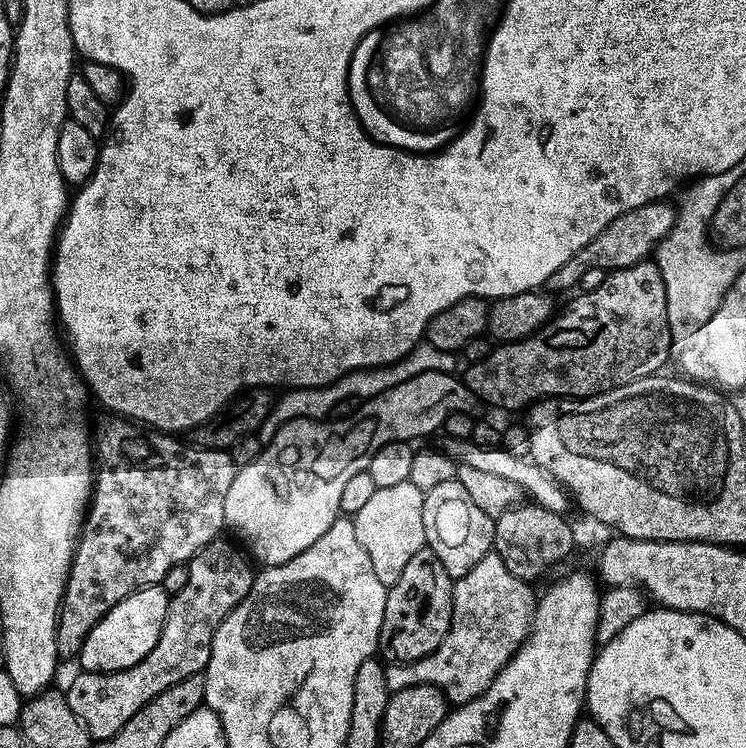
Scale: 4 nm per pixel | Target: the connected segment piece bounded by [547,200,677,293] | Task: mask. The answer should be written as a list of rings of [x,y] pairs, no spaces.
[[[653,200],[646,206],[638,206],[626,214],[614,218],[614,222],[610,222],[610,226],[606,230],[602,230],[602,234],[598,234],[598,238],[594,238],[586,246],[582,246],[582,250],[578,250],[578,254],[574,254],[574,258],[570,258],[570,262],[566,262],[566,266],[562,266],[560,270],[554,270],[554,274],[547,282],[547,287],[553,288],[553,290],[551,289],[553,293],[564,292],[567,288],[575,289],[579,285],[582,274],[586,274],[586,270],[603,268],[605,273],[610,273],[649,259],[655,253],[656,247],[670,234],[676,221],[676,213],[677,209],[673,205],[671,208],[668,202]]]

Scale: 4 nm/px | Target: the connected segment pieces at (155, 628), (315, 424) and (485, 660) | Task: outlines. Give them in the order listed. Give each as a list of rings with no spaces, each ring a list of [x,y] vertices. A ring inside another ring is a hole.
[[[160,584],[139,588],[122,598],[122,602],[115,604],[94,626],[94,630],[86,634],[86,642],[82,642],[78,657],[79,667],[86,672],[117,672],[142,662],[142,658],[154,650],[162,634],[169,599],[170,594]]]
[[[427,372],[408,378],[380,396],[365,399],[359,405],[361,408],[357,410],[353,420],[325,418],[285,422],[272,440],[263,445],[264,452],[258,453],[245,468],[243,465],[237,471],[234,482],[230,482],[224,511],[227,531],[233,532],[231,535],[247,549],[257,565],[260,563],[260,566],[273,568],[290,562],[290,558],[314,546],[314,542],[318,542],[318,538],[322,538],[322,534],[330,530],[330,526],[341,515],[342,488],[346,486],[346,482],[350,482],[350,478],[354,478],[354,474],[367,472],[370,458],[374,458],[374,454],[378,454],[382,446],[395,440],[416,442],[419,436],[428,436],[431,432],[439,433],[450,414],[471,413],[472,407],[477,407],[477,404],[476,397],[459,375],[450,372]]]
[[[495,550],[488,552],[466,575],[459,577],[452,586],[452,621],[446,638],[426,658],[415,660],[413,664],[389,663],[384,670],[386,686],[389,693],[402,690],[406,686],[422,686],[429,684],[444,692],[449,705],[459,706],[481,696],[506,665],[508,659],[516,655],[528,633],[532,631],[532,617],[536,614],[537,593],[532,593],[533,585],[527,580],[520,580],[510,570],[506,570],[506,562]]]

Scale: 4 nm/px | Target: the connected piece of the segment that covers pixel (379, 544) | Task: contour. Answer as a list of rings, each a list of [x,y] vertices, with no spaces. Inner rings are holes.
[[[408,480],[398,482],[398,486],[376,488],[373,496],[362,505],[355,516],[354,534],[358,534],[358,542],[362,542],[362,550],[370,554],[370,562],[374,566],[374,574],[383,584],[391,585],[398,582],[402,569],[409,564],[410,558],[418,554],[418,550],[426,547],[424,542],[424,527],[422,526],[422,502],[424,492],[418,490]]]

